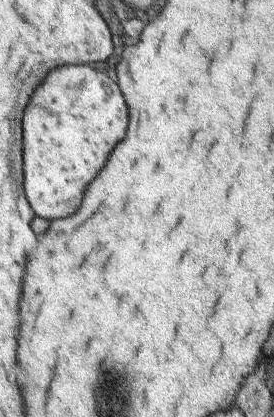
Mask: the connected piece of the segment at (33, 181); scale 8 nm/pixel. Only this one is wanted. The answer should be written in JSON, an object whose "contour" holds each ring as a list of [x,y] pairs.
{"contour":[[[88,64],[78,65],[78,67],[64,65],[64,67],[58,67],[58,69],[50,71],[50,75],[46,77],[46,83],[42,87],[38,87],[38,95],[34,95],[34,99],[30,99],[30,107],[26,107],[26,123],[22,123],[22,131],[26,131],[26,199],[30,199],[30,203],[34,203],[34,211],[38,211],[38,217],[42,217],[42,219],[60,219],[60,217],[72,215],[80,207],[80,197],[82,197],[86,185],[104,167],[106,157],[116,147],[116,143],[124,139],[126,123],[128,123],[128,113],[126,113],[122,95],[116,89],[116,83],[112,83],[104,73],[94,71],[92,65]]]}

